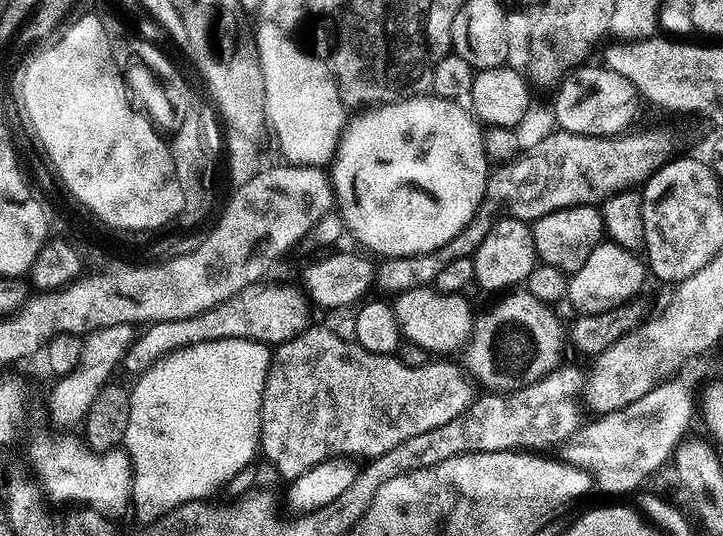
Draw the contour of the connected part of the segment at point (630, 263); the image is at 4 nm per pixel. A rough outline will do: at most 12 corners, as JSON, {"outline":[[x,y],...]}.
{"outline":[[605,239],[569,275],[567,303],[586,316],[639,297],[646,264]]}

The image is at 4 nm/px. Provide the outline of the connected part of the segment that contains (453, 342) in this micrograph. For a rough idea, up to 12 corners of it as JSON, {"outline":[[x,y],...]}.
{"outline":[[435,286],[393,299],[401,337],[440,358],[463,353],[474,311]]}

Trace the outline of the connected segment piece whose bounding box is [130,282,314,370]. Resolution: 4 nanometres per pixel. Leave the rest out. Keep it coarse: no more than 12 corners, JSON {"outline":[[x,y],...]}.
{"outline":[[261,282],[147,327],[140,370],[202,342],[277,346],[313,323],[299,287]]}

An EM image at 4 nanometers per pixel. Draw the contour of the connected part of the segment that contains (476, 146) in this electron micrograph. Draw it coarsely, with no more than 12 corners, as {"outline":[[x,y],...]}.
{"outline":[[463,103],[360,110],[330,162],[347,235],[437,252],[490,161]]}

